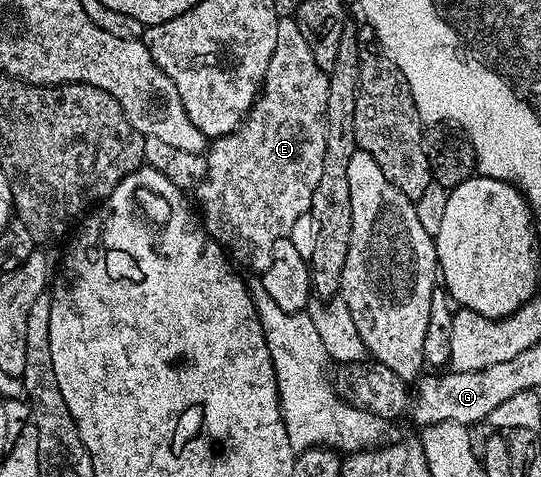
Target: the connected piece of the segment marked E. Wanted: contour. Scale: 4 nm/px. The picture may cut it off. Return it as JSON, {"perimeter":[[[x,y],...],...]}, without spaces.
{"perimeter":[[[278,17],[275,52],[271,52],[271,64],[267,64],[261,93],[236,130],[208,143],[206,174],[195,187],[195,194],[201,201],[199,214],[206,232],[227,251],[238,267],[246,266],[256,272],[271,268],[277,241],[289,237],[295,220],[308,214],[315,196],[315,184],[319,184],[319,176],[323,176],[323,156],[327,148],[328,91],[329,75],[326,70],[319,68],[319,64],[315,64],[315,56],[311,48],[307,48],[303,32],[299,32],[296,17]]]}

